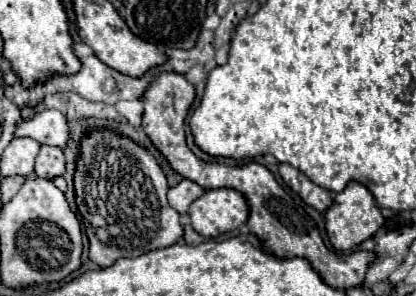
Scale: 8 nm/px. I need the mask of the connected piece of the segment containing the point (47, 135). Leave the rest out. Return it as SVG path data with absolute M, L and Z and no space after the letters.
M42 110L32 120L22 120L16 128L16 136L30 136L40 144L66 148L70 140L68 120L60 110Z

